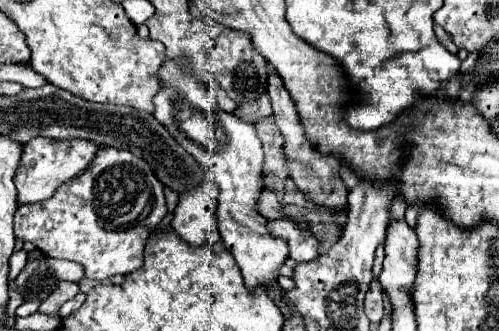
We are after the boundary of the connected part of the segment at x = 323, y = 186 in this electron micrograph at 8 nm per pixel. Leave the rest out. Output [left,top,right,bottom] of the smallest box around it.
[267,72,347,208]

